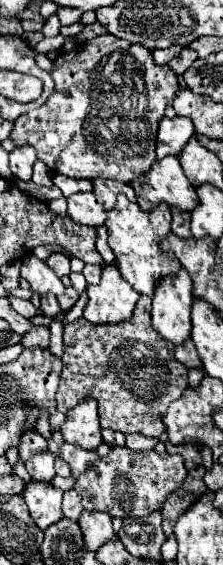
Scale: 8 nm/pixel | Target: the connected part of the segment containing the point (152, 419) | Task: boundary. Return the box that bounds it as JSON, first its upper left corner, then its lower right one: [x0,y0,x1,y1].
[56,295,202,437]

